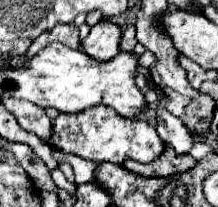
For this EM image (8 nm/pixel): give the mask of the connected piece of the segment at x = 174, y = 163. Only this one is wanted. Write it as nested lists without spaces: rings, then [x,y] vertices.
[[[171,146],[161,154],[161,158],[149,162],[149,166],[139,164],[139,162],[125,162],[125,168],[133,174],[139,176],[173,176],[173,174],[181,174],[185,170],[191,170],[197,164],[197,160],[189,154],[177,154]]]

